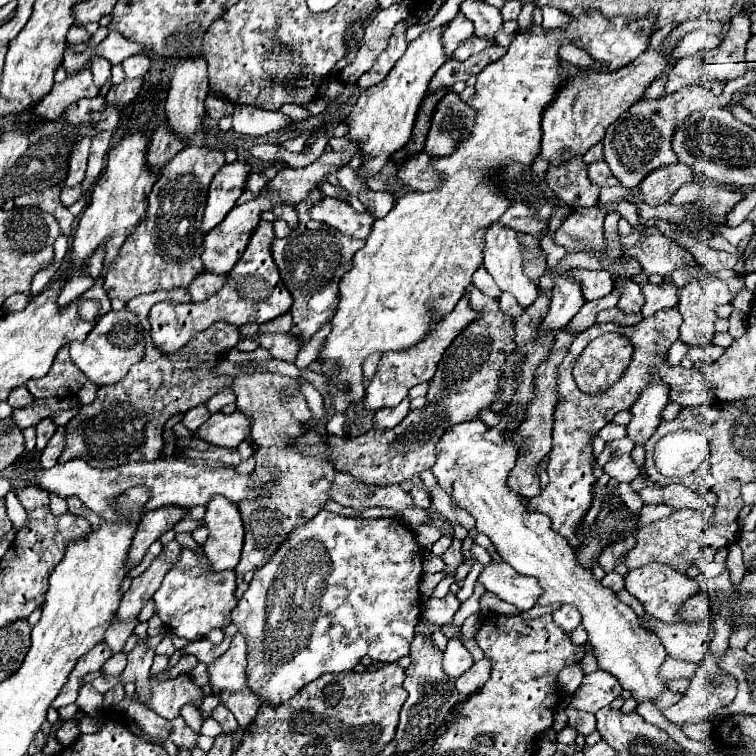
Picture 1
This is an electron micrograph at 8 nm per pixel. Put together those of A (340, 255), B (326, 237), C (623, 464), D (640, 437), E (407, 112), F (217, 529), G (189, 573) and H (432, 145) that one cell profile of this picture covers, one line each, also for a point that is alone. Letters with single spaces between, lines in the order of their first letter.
A B
C
D
E
F
G
H

